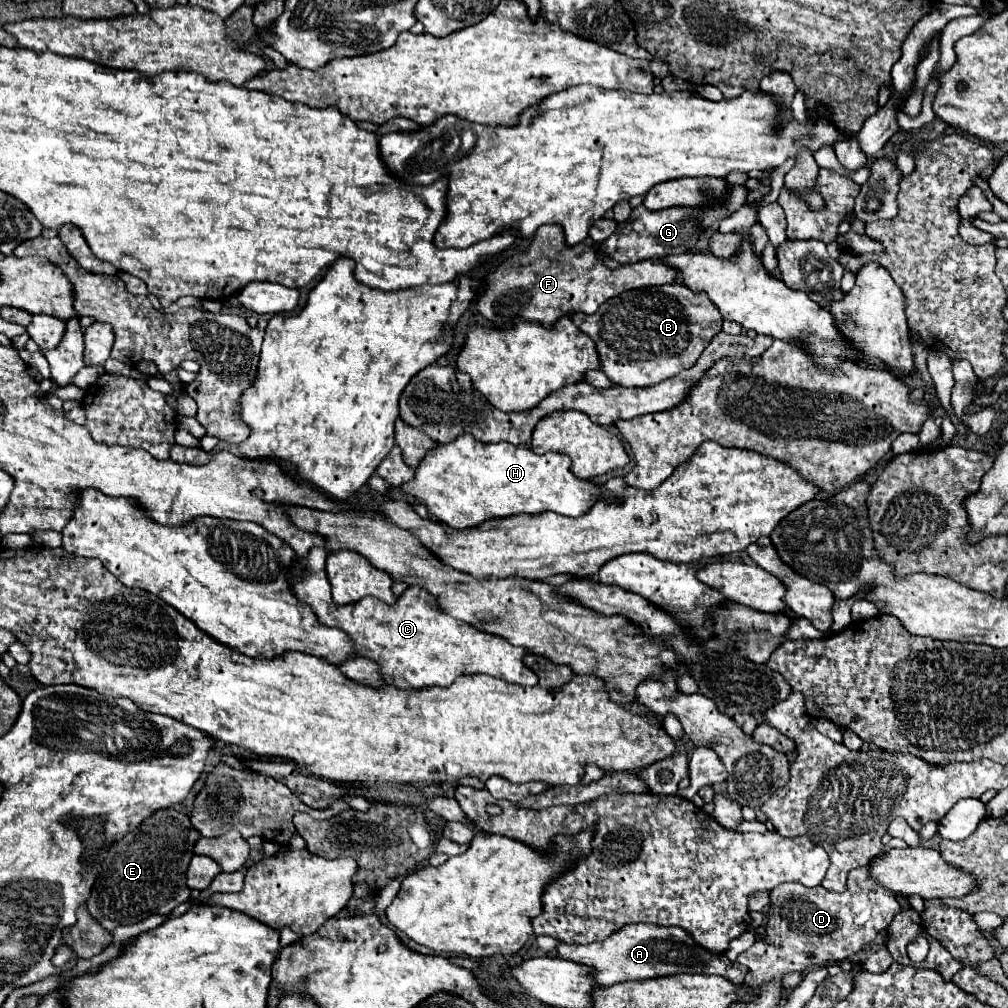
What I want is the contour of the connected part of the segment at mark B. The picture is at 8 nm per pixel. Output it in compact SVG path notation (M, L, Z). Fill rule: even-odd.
M677 282L623 292L601 304L595 314L573 314L571 320L597 344L601 370L627 388L647 388L691 368L723 322L703 294L693 294Z

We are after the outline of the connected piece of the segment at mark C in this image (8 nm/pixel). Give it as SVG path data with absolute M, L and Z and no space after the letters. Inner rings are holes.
M313 548L309 556L297 558L291 566L291 586L299 600L313 606L321 624L341 628L353 642L355 654L379 664L385 682L401 690L421 690L429 686L451 686L457 676L487 674L521 686L535 686L537 674L523 664L525 648L509 644L505 638L477 630L475 626L455 620L437 608L437 598L423 588L407 588L393 606L363 598L355 604L339 606L331 600L331 584L325 576L327 550Z

